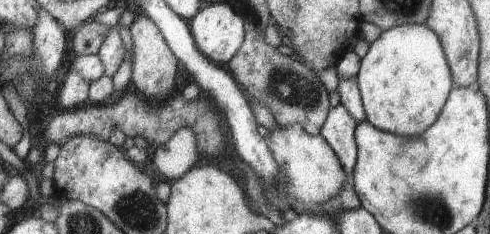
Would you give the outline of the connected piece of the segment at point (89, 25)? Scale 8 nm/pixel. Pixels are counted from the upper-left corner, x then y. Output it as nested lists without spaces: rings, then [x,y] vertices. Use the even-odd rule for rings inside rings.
[[[97,17],[87,20],[72,37],[72,49],[77,55],[98,54],[106,35],[112,31],[110,25],[104,25]]]

